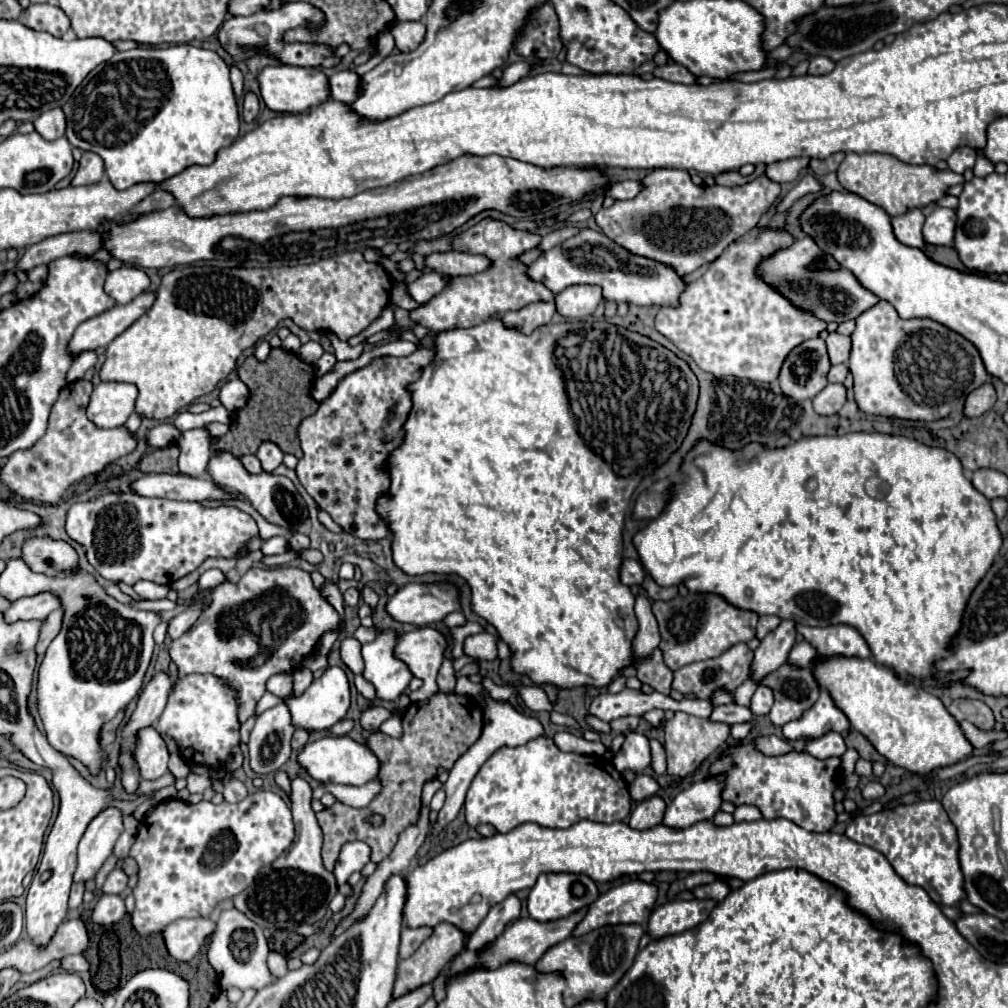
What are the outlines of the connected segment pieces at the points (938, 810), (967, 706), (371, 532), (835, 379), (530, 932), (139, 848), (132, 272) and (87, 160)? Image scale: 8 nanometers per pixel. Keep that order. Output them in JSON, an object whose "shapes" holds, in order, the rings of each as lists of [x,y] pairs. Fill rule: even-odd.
{"shapes":[[[[918,801],[874,815],[860,815],[846,827],[846,837],[880,851],[908,885],[922,887],[934,903],[958,905],[964,897],[964,877],[958,861],[958,835],[940,801]]],[[[962,701],[962,707],[952,713],[956,719],[966,719],[984,731],[994,727],[994,715],[982,701]]],[[[416,349],[408,357],[374,359],[370,365],[340,379],[318,411],[298,425],[298,439],[304,451],[296,467],[300,483],[320,509],[358,539],[376,541],[388,537],[388,527],[374,511],[374,503],[380,493],[388,491],[386,457],[402,443],[402,425],[412,407],[406,385],[420,377],[420,369],[432,357],[432,349]]],[[[832,365],[828,371],[828,383],[842,383],[846,379],[848,367],[846,365]]],[[[586,907],[584,911],[576,911],[576,915],[568,915],[568,919],[560,919],[560,923],[536,923],[536,919],[528,917],[528,919],[518,919],[514,923],[510,923],[504,933],[500,937],[494,939],[494,943],[484,951],[484,953],[476,953],[476,951],[462,951],[452,967],[450,967],[450,975],[454,973],[460,973],[464,969],[470,969],[470,967],[486,967],[486,969],[496,969],[500,967],[502,963],[508,963],[508,961],[520,961],[520,963],[528,963],[528,965],[534,965],[550,947],[554,947],[556,943],[564,941],[566,937],[570,937],[576,929],[576,925],[580,923],[580,919],[584,919],[586,915]]],[[[256,791],[240,803],[220,803],[200,801],[196,805],[184,803],[180,799],[170,799],[160,803],[152,815],[140,821],[136,841],[130,849],[130,857],[138,863],[138,885],[132,895],[136,907],[132,913],[132,925],[140,935],[150,935],[162,931],[166,925],[182,917],[208,917],[216,905],[224,899],[232,899],[242,889],[246,889],[258,869],[272,863],[280,853],[284,853],[294,839],[294,823],[288,803],[272,791]]],[[[120,267],[108,273],[104,281],[106,295],[110,295],[116,303],[130,303],[148,287],[150,287],[148,275],[136,267]]],[[[84,153],[80,159],[80,167],[72,179],[72,187],[82,187],[82,185],[94,185],[104,179],[104,165],[102,159],[96,153]]]]}

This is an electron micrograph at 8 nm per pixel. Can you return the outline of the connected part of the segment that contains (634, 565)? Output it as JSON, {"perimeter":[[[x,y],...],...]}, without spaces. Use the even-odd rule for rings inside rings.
{"perimeter":[[[624,559],[622,569],[620,569],[620,581],[624,585],[642,585],[646,571],[642,569],[640,561],[636,559]]]}

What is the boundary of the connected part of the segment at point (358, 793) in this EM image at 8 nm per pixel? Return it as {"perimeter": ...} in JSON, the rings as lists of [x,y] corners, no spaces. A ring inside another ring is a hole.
{"perimeter":[[[370,781],[370,783],[360,785],[360,787],[326,783],[326,785],[318,785],[316,789],[313,789],[312,797],[320,800],[320,797],[324,793],[332,793],[344,805],[350,805],[350,807],[366,807],[372,801],[372,797],[378,795],[378,791],[380,791],[380,783],[378,781]]]}

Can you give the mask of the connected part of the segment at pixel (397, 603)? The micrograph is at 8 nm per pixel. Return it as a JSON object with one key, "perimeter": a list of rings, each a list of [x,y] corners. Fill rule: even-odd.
{"perimeter":[[[408,583],[400,587],[386,603],[386,611],[394,621],[416,627],[440,623],[448,613],[458,609],[458,589],[450,583]]]}

